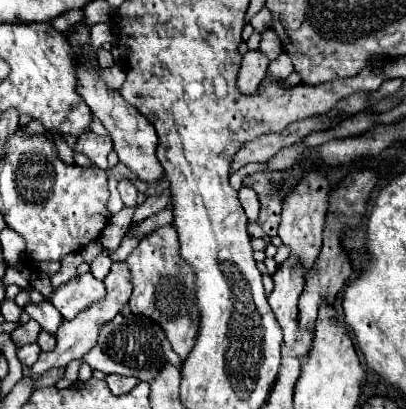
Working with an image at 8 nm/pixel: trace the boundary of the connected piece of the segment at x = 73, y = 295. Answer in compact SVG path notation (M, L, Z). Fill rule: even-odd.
M90 273L72 277L50 297L50 303L60 311L60 315L70 321L84 309L94 303L100 303L106 297L106 287L102 281L94 279Z

